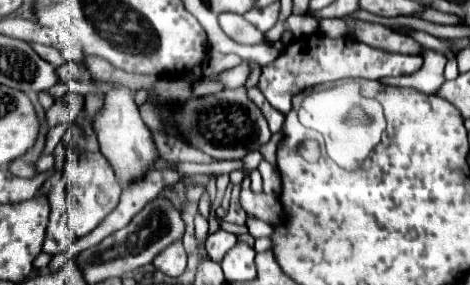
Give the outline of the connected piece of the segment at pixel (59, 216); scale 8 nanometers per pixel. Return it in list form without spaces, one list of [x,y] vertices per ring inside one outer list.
[[[59,182],[49,192],[51,202],[51,216],[47,226],[47,238],[43,244],[43,252],[55,256],[61,252],[69,252],[71,244],[77,236],[67,228],[67,212],[65,212],[65,186]]]

